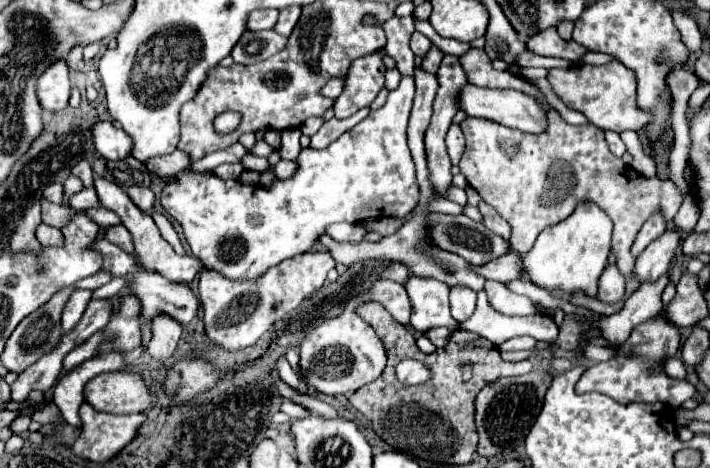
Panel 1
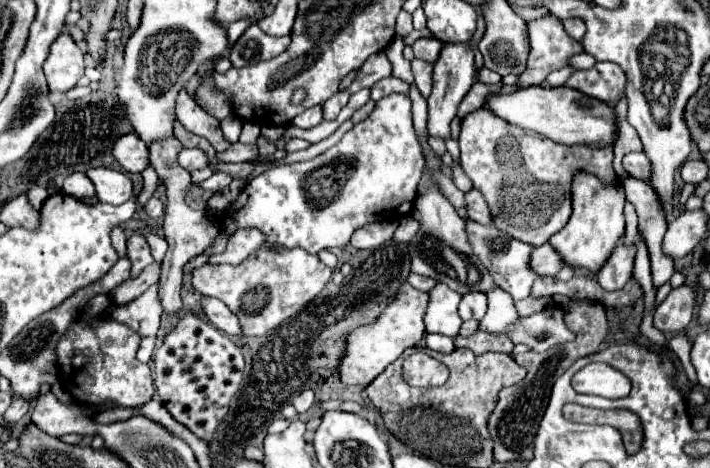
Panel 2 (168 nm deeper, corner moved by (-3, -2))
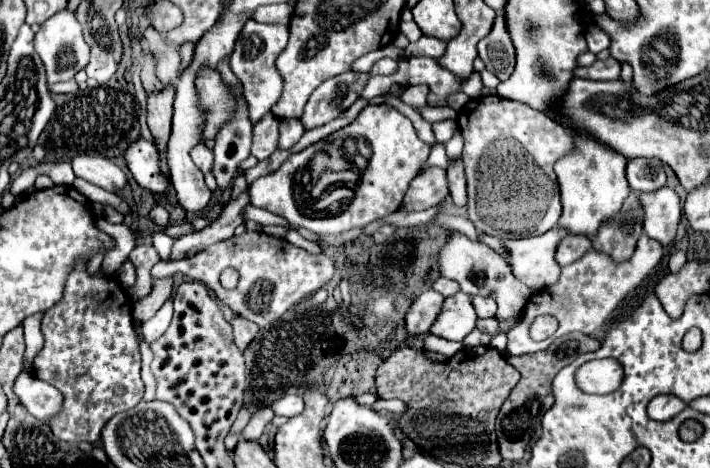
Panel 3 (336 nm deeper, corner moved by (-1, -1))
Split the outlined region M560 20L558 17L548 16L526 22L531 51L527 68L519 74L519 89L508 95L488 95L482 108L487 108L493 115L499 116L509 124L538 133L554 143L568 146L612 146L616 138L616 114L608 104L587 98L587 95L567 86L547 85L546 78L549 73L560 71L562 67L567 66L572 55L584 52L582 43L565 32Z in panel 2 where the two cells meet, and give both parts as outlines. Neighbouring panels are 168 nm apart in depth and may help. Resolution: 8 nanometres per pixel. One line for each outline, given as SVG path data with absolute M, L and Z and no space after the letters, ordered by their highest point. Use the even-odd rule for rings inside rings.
M554 16L544 17L535 21L526 22L528 38L530 39L531 51L527 61L527 68L520 73L518 85L520 88L547 85L546 78L549 73L560 71L567 66L569 58L576 53L584 52L582 43L577 41L563 29L560 18Z
M549 85L520 88L508 95L488 95L482 108L487 108L493 115L515 124L524 130L533 131L562 145L587 145L594 147L612 146L615 140L616 114L614 110L594 98L570 89L567 86Z

